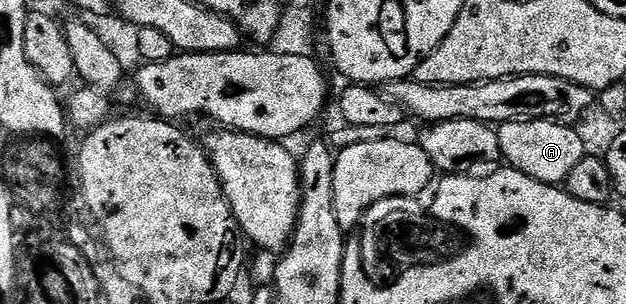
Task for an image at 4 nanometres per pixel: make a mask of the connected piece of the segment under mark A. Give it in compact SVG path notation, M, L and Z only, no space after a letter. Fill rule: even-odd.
M544 118L503 122L496 127L502 159L512 169L523 172L548 186L561 186L571 176L571 171L579 160L587 157L583 141L572 125L550 122Z

